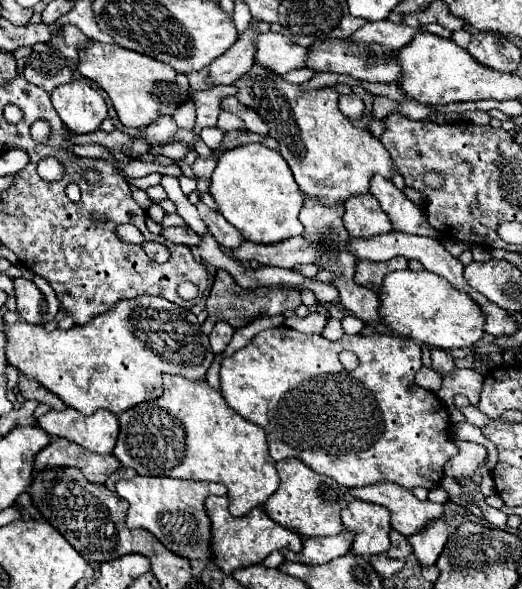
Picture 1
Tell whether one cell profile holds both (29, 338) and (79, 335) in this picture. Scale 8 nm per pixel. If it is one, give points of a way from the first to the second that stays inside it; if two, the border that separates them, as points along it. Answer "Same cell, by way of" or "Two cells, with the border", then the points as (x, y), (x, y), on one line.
Same cell, by way of (54, 348)

